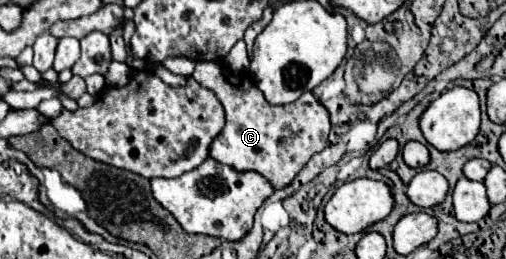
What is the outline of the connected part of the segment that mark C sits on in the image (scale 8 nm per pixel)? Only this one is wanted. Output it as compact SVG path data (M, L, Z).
M197 62L193 72L193 78L203 88L209 88L225 108L225 126L211 142L209 156L239 172L259 172L275 190L289 186L305 168L305 162L327 146L329 112L311 92L291 104L271 106L249 72L235 74L223 66L221 62Z

